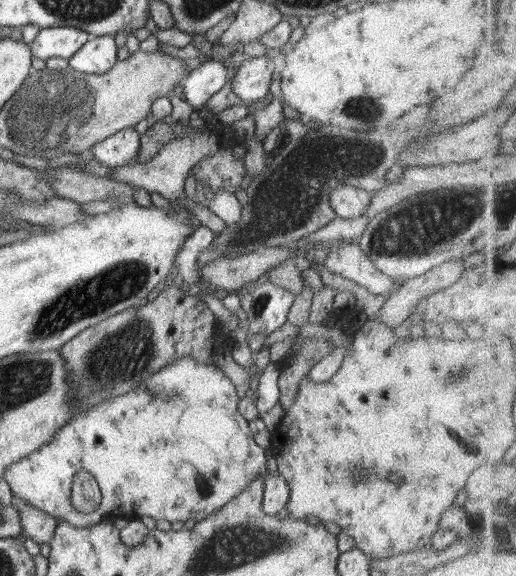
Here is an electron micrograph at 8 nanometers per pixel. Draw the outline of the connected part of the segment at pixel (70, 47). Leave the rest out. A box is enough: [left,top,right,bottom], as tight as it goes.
[29,27,90,61]

